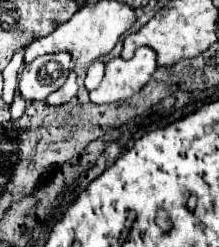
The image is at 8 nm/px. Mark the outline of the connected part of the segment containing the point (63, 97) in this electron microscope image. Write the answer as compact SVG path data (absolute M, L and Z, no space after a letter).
M72 71L70 77L66 79L66 83L64 83L58 91L54 91L54 93L46 99L46 103L48 103L48 105L62 105L62 103L68 103L68 101L74 97L74 89L78 89L78 83L76 83L76 73Z

